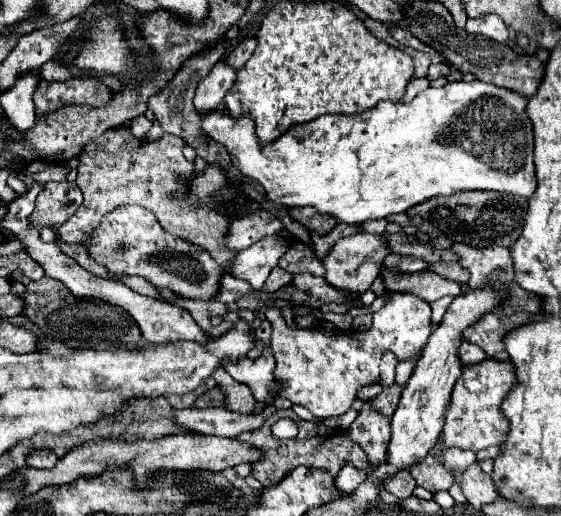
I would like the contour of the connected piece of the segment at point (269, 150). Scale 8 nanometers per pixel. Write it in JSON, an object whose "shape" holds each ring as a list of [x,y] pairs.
{"shape":[[[450,81],[446,87],[442,89],[434,89],[428,87],[422,93],[418,93],[410,103],[392,103],[392,101],[380,101],[374,109],[366,109],[364,113],[356,113],[356,115],[324,115],[318,117],[314,121],[308,121],[304,125],[294,125],[292,129],[288,129],[288,133],[280,135],[276,141],[268,143],[268,145],[260,145],[258,137],[256,137],[256,125],[252,121],[252,117],[244,115],[244,117],[232,117],[226,109],[214,109],[210,113],[200,115],[202,121],[202,131],[214,139],[216,143],[224,145],[230,153],[230,159],[234,163],[234,167],[238,167],[242,171],[244,177],[258,181],[268,199],[272,203],[280,203],[284,207],[304,207],[304,205],[312,205],[318,213],[322,215],[332,215],[336,217],[336,221],[342,223],[362,223],[368,219],[384,219],[388,215],[394,213],[404,213],[406,209],[410,209],[412,205],[422,203],[424,199],[436,197],[436,195],[452,195],[456,191],[466,191],[466,189],[490,189],[490,191],[500,191],[500,193],[510,193],[510,195],[518,195],[518,197],[526,197],[530,199],[536,191],[536,175],[534,175],[534,161],[532,161],[532,151],[534,151],[534,139],[532,139],[532,123],[526,117],[526,97],[520,97],[518,93],[510,93],[508,89],[490,85],[490,83],[482,83],[482,81],[472,81],[472,83],[464,83],[464,81]]]}

